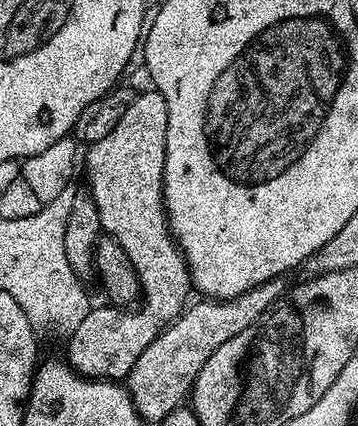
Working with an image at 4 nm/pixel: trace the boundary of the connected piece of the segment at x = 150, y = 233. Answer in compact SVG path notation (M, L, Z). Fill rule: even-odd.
M148 90L148 92L140 91L134 102L129 106L129 110L125 110L125 114L121 114L121 122L117 122L117 126L113 126L113 130L109 130L109 134L105 134L105 138L101 138L101 142L97 142L96 144L90 145L86 149L87 151L87 180L91 185L89 185L89 191L91 193L91 197L93 198L93 202L97 206L97 214L101 218L101 226L103 227L104 233L109 234L110 239L116 240L116 242L121 246L121 250L125 250L125 254L129 258L129 262L133 262L133 270L137 274L137 278L139 279L139 286L141 289L142 300L140 301L139 307L141 306L140 312L131 312L135 310L130 310L127 308L118 308L115 306L106 306L107 308L99 308L99 306L92 307L92 309L88 312L87 316L85 316L84 320L81 322L80 326L77 329L73 330L69 333L67 340L69 340L67 344L67 356L65 355L66 363L70 364L71 368L79 373L80 376L86 376L89 380L110 380L112 382L123 382L126 381L127 375L129 374L129 370L133 370L133 362L137 362L137 358L141 358L141 350L145 350L145 346L149 346L149 342L153 342L153 338L160 334L164 328L168 326L168 324L173 321L176 316L179 315L180 312L184 311L185 305L188 303L187 295L192 295L193 285L191 283L191 271L187 269L187 259L183 257L183 253L180 252L178 244L175 243L175 237L171 235L171 227L167 225L167 212L163 209L163 175L165 174L165 134L167 133L167 107L165 106L165 98L160 94L160 92L156 92L154 90Z

